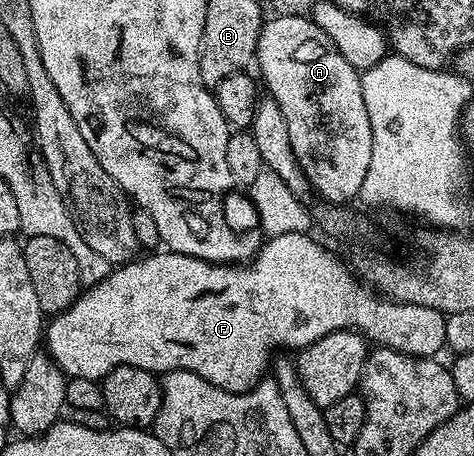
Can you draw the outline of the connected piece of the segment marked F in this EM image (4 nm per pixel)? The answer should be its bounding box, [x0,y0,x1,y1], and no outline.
[44,233,443,393]

